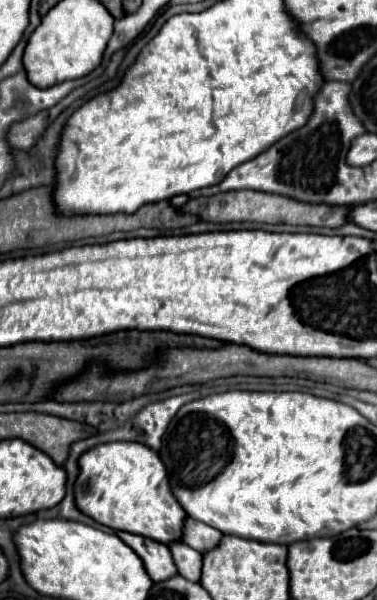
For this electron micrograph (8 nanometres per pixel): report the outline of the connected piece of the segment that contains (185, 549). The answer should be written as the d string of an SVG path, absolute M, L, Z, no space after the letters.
M175 542L169 544L177 570L183 578L191 580L191 582L199 582L201 580L201 566L203 566L203 556L201 552L193 550L191 546L187 546L185 542Z

